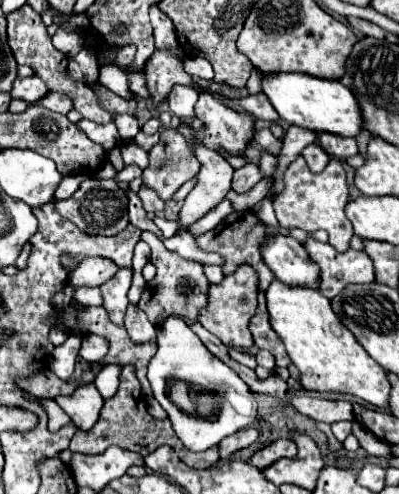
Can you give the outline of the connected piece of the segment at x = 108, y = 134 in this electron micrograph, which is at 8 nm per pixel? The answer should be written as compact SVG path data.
M81 119L77 121L77 127L95 143L101 143L105 147L105 151L109 153L109 161L113 163L113 167L117 171L121 171L125 167L121 155L119 155L119 149L123 145L123 139L119 137L117 133L117 127L115 123L107 123L107 125L97 125L97 123L89 123L87 119Z

